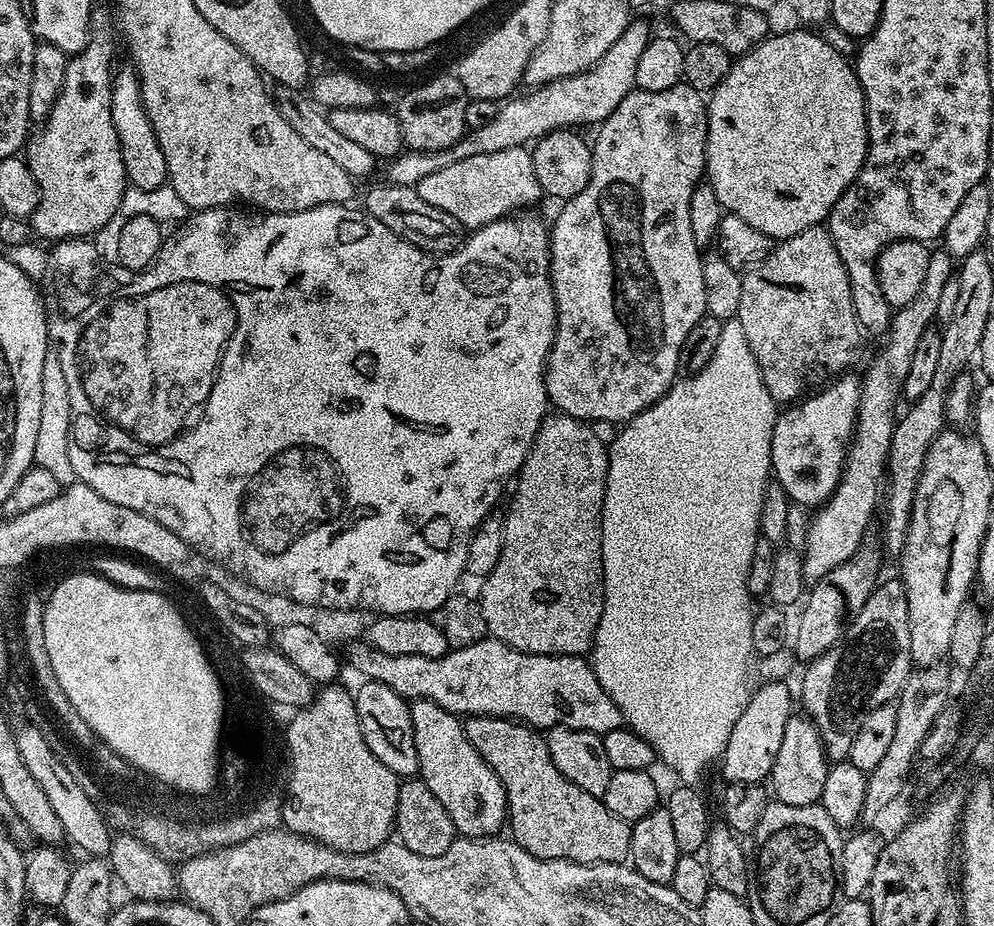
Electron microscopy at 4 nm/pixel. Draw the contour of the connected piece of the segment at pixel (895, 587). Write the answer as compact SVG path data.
M893 578L881 583L870 594L870 598L860 607L859 612L851 617L850 623L843 629L836 645L827 648L817 660L811 661L804 672L804 681L798 688L798 700L804 703L803 711L813 726L818 730L824 744L825 753L832 762L847 761L850 746L854 746L854 737L858 726L866 722L866 714L883 704L891 704L909 683L911 672L914 672L910 654L910 626L908 625L908 599L903 583Z

